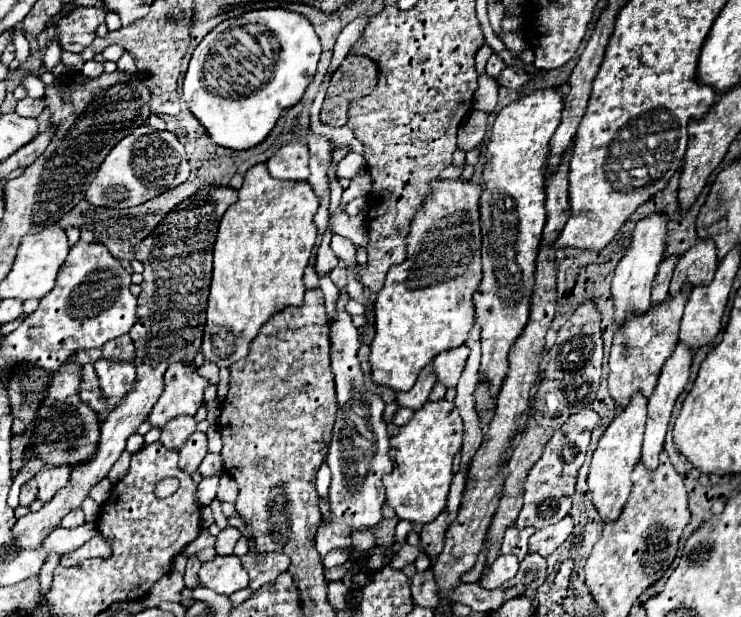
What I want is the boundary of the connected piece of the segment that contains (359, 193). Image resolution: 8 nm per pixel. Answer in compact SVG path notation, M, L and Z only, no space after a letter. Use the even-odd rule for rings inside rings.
M363 169L359 171L353 179L351 179L351 185L343 191L343 197L341 197L341 209L345 209L345 205L357 197L367 197L367 193L371 191L371 177L369 177L369 169Z

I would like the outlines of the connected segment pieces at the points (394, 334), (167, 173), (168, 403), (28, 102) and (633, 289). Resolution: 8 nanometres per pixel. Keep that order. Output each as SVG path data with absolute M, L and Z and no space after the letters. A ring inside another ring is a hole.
M433 179L431 193L411 221L407 235L407 259L389 269L385 287L375 301L375 337L371 341L373 381L395 391L409 391L415 385L419 371L433 361L441 351L465 343L475 323L473 295L481 281L481 227L479 227L479 199L483 187L463 179Z
M139 127L127 135L105 157L97 171L95 181L89 185L85 197L97 207L135 207L159 193L177 187L189 177L189 161L183 143L169 131L157 131L151 127Z
M173 363L165 373L165 391L153 405L149 423L163 427L175 415L195 415L203 403L203 389L207 385L209 381L195 371L195 365L189 367L185 363Z
M25 97L21 101L17 101L15 113L21 117L39 117L39 113L45 109L45 99L31 99Z
M663 211L649 213L647 217L639 219L633 229L633 239L619 261L615 275L613 275L613 283L611 283L611 295L615 299L615 325L617 327L619 327L619 321L623 321L623 317L627 317L627 313L633 313L633 311L643 313L651 305L651 283L657 273L659 261L663 259L663 253L667 249L665 241L667 241L669 221L671 221L669 215L665 215Z

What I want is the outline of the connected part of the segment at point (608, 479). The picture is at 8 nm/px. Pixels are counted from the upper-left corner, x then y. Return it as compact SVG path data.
M633 393L629 403L615 415L611 425L601 435L597 449L591 459L591 469L587 477L587 485L593 493L595 507L599 509L599 515L603 519L617 519L627 497L631 491L631 471L635 463L641 457L641 441L643 441L643 429L647 419L647 399L643 393Z

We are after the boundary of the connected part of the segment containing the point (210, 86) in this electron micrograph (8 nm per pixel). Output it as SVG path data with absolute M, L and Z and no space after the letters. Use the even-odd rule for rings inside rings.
M265 7L247 11L237 19L225 19L211 29L191 55L183 81L183 99L189 111L205 125L213 143L235 151L259 145L277 123L283 109L295 105L311 83L321 53L313 23L295 11L283 7Z

